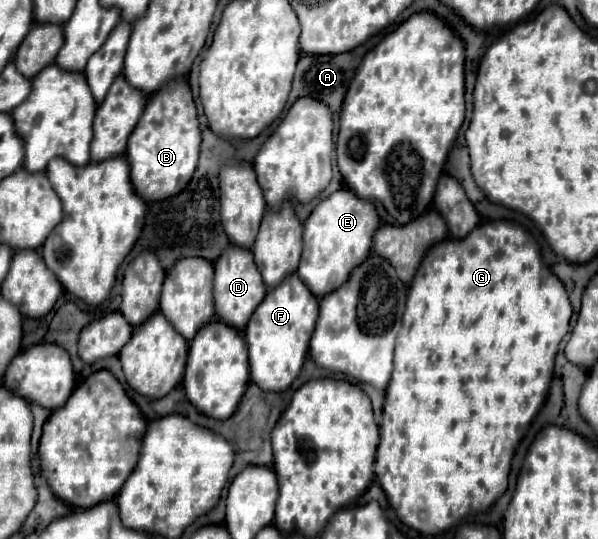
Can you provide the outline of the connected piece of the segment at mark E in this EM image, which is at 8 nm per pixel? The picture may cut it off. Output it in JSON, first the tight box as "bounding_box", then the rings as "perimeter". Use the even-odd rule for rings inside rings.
{"bounding_box":[298,189,380,297],"perimeter":[[[340,189],[326,201],[318,203],[304,223],[302,257],[298,265],[298,277],[312,289],[314,297],[324,297],[348,281],[348,273],[368,257],[372,249],[372,235],[378,229],[380,219],[370,201],[360,201],[354,193]]]}

